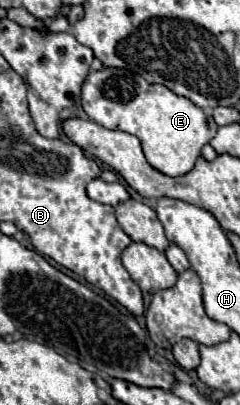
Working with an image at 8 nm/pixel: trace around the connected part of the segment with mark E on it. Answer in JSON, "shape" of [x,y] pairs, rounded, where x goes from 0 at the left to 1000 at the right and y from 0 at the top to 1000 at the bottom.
{"shape":[[[429,165],[421,175],[379,175],[346,210],[338,249],[379,299],[563,333],[596,358],[613,398],[704,437],[788,427],[838,383],[838,363],[904,328],[896,294],[854,284],[804,249],[729,235],[688,210],[629,210],[538,170]]]}

